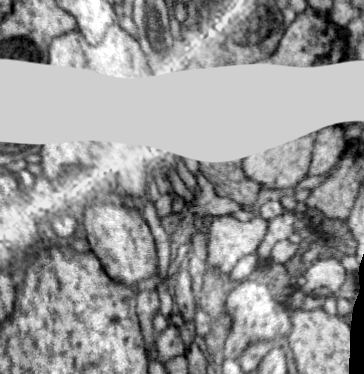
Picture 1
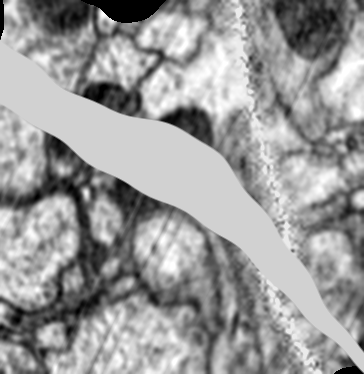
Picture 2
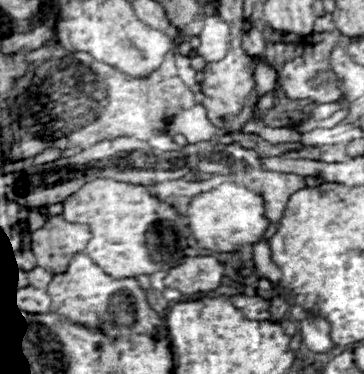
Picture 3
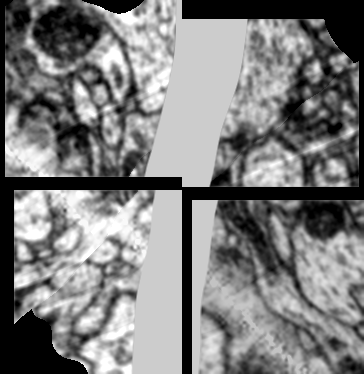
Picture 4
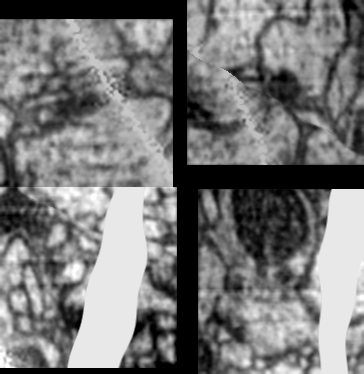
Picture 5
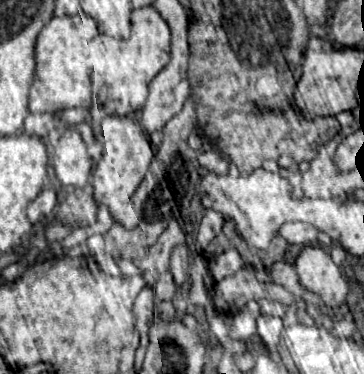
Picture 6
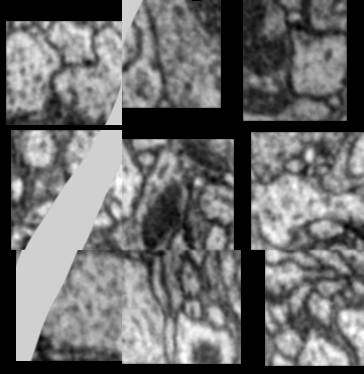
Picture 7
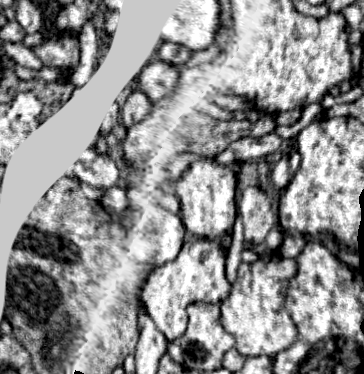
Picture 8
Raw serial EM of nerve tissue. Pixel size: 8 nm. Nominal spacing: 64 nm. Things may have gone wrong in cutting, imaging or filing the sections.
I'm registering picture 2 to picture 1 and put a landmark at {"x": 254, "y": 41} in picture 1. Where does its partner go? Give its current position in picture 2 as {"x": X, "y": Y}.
{"x": 314, "y": 53}

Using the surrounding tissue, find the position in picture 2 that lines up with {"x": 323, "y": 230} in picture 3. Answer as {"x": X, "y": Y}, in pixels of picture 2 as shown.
{"x": 149, "y": 348}

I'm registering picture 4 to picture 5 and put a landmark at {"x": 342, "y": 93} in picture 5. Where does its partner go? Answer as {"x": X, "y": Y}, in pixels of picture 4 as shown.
{"x": 279, "y": 247}

